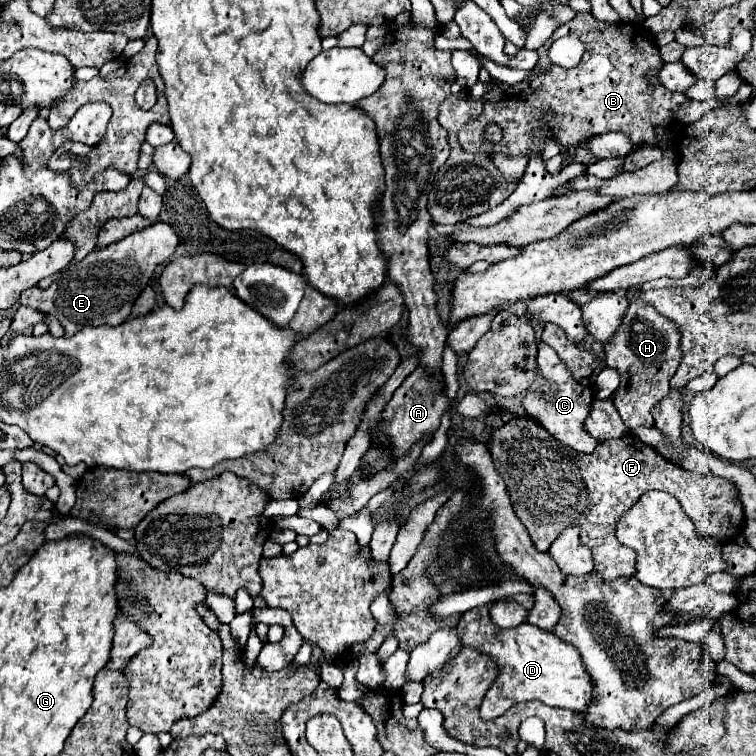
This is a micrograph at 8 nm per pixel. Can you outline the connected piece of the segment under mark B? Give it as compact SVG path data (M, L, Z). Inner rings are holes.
M575 13L571 21L563 23L551 35L551 39L537 49L539 61L533 73L539 75L529 75L517 85L507 85L497 79L485 83L487 93L481 97L485 105L483 115L477 121L467 123L459 131L459 143L463 151L487 155L505 153L509 157L525 155L533 159L541 155L545 143L551 137L561 147L571 147L593 135L609 133L609 129L631 137L633 149L657 147L659 141L653 127L663 127L665 131L669 131L675 123L675 107L681 107L689 99L685 93L673 93L661 83L649 83L649 75L657 75L657 71L663 67L663 59L659 57L659 49L655 47L655 43L643 33L641 27L635 27L633 33L629 29L631 27L623 27L621 23L599 21L591 13ZM637 33L641 33L641 41L635 39ZM566 35L575 35L585 45L583 59L571 69L553 65L547 55L547 47ZM535 85L539 85L539 93L531 93ZM491 121L503 129L503 141L501 145L489 147L483 141L483 127Z

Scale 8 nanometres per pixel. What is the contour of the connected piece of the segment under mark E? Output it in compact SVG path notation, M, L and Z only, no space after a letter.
M157 221L109 247L93 249L83 261L71 263L49 289L31 287L21 293L19 301L21 305L57 317L65 329L65 337L75 335L87 325L121 325L129 317L131 305L139 293L147 287L153 269L167 261L177 245L179 237L173 233L171 225Z

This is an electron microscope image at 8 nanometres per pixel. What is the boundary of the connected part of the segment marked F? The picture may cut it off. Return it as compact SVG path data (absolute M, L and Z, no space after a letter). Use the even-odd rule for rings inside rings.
M503 413L505 425L491 431L487 447L497 473L507 483L513 509L539 552L548 552L563 527L579 525L583 545L593 551L595 573L591 575L603 581L631 577L635 573L635 551L617 541L615 525L625 509L651 489L675 495L701 537L731 543L743 533L743 505L737 487L727 479L715 475L701 477L699 473L685 471L631 433L627 437L599 441L593 453L575 453L575 449L567 449L567 445L555 441L533 417L521 415L511 421L513 417L515 413Z

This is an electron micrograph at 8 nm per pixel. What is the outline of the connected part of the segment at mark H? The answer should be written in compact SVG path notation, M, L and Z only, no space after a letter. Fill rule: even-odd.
M631 287L625 295L629 301L627 313L623 315L623 321L615 331L615 337L611 337L607 345L603 345L605 365L617 369L621 375L621 383L619 389L615 391L613 401L625 425L629 429L641 425L653 427L655 419L651 417L651 409L671 391L669 379L673 377L681 361L681 349L679 349L681 335L679 327L673 321L659 315L655 307L643 303L637 287Z

